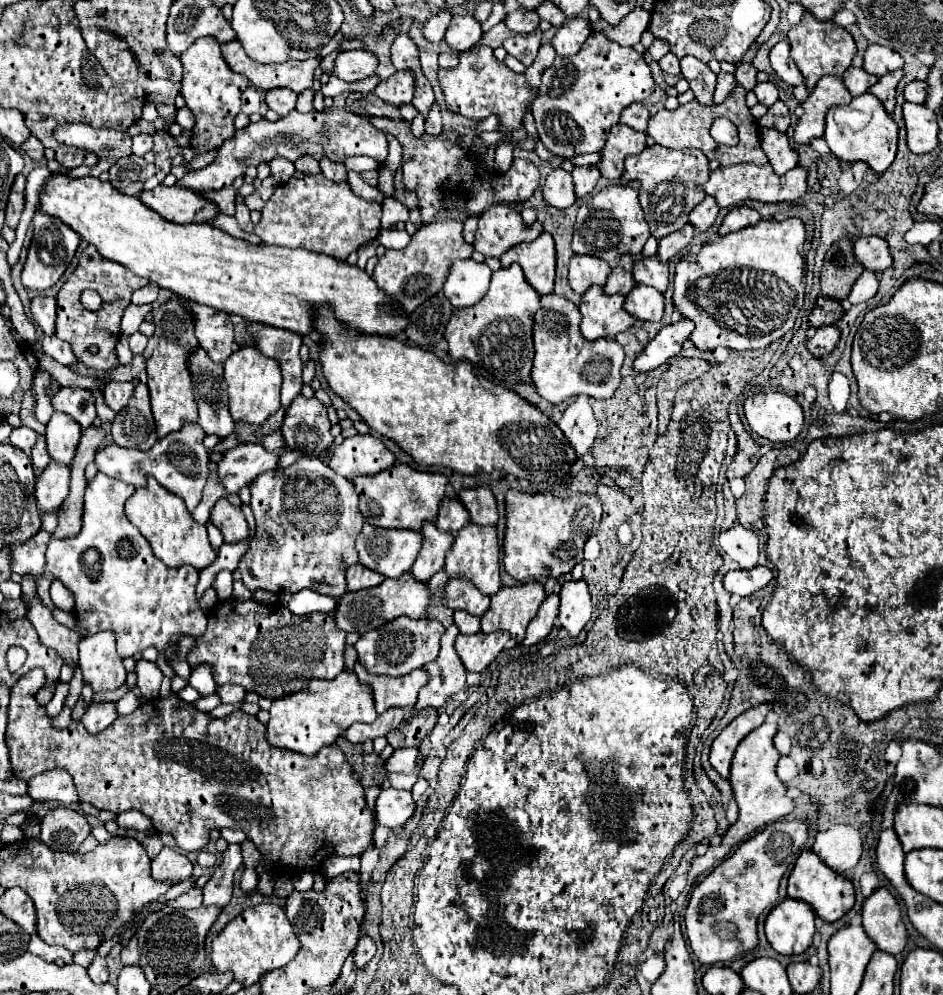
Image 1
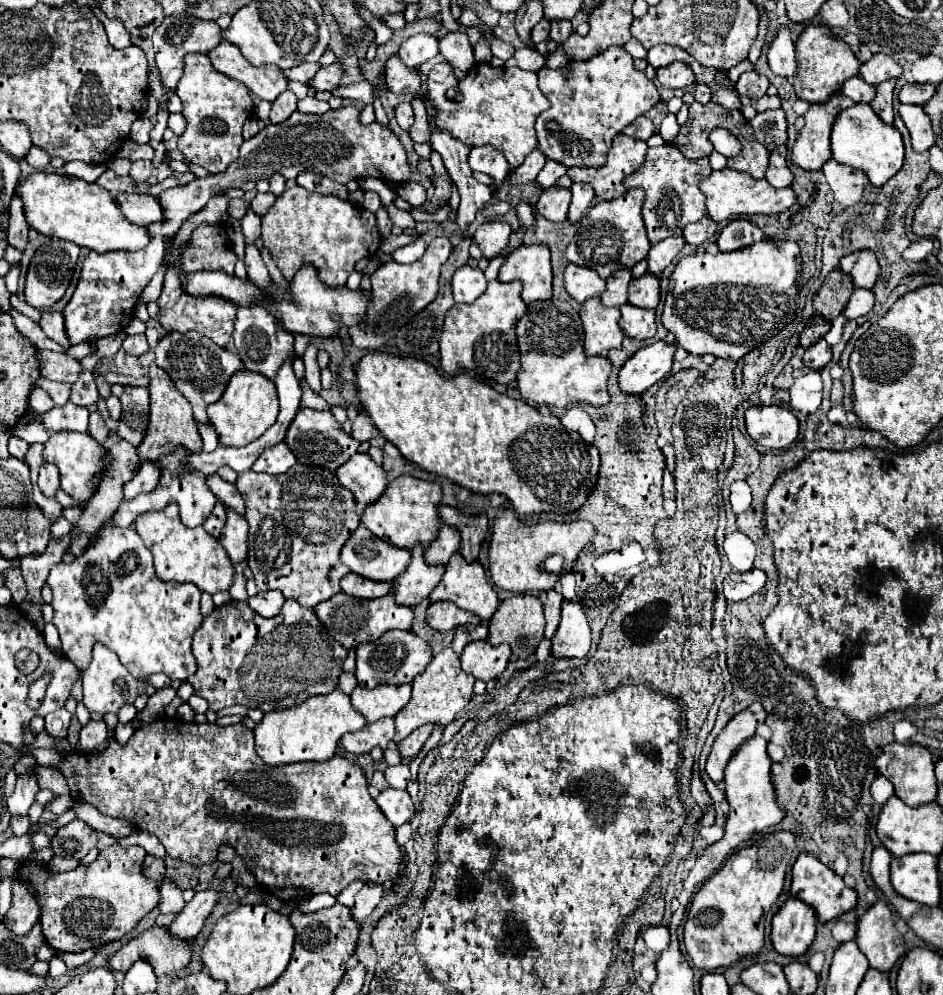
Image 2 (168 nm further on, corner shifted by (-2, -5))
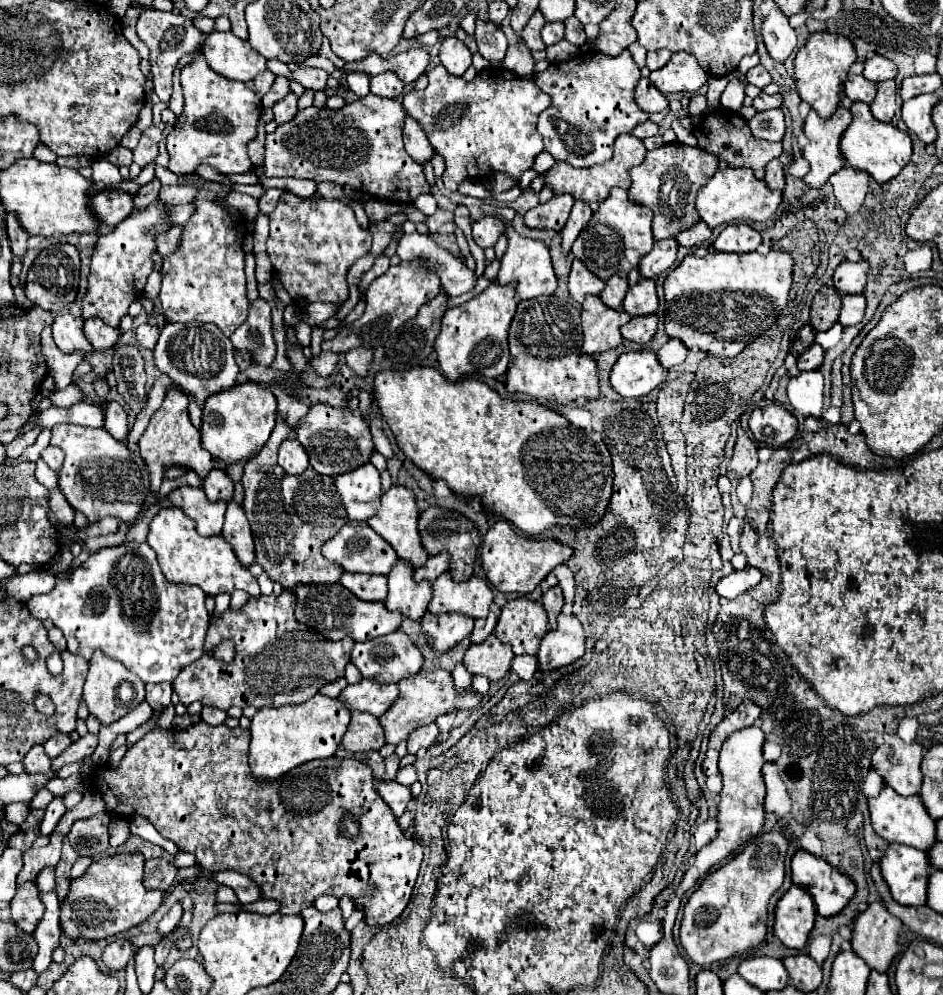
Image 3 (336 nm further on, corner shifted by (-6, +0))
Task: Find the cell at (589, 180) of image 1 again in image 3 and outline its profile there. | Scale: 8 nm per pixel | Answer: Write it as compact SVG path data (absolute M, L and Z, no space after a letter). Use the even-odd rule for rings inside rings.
M576 201L574 207L572 207L572 213L570 213L570 219L568 219L566 227L560 231L560 235L562 235L562 251L564 253L570 253L572 243L576 241L580 231L588 225L590 217L592 217L590 207L584 201Z

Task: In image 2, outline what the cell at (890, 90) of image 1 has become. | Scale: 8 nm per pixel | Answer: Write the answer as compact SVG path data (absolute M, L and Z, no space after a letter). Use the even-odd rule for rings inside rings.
M894 78L878 84L876 86L876 90L878 90L876 98L870 102L874 112L880 114L886 124L892 124L892 120L894 120L894 112L892 112L892 90L894 90L894 84L896 84Z

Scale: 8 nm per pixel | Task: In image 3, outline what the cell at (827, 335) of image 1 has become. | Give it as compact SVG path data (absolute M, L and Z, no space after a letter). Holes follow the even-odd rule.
M812 345L798 357L798 369L800 371L810 371L810 369L820 369L824 361L824 349L820 345Z

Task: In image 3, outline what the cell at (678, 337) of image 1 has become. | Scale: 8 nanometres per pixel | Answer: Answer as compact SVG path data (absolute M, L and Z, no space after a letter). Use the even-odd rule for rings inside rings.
M630 351L614 363L610 385L622 397L642 397L664 383L668 371L658 363L652 351Z

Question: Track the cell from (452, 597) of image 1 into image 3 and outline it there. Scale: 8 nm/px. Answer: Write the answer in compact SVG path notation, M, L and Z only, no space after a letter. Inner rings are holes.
M426 613L426 617L422 617L422 633L428 637L430 649L438 653L448 653L456 643L468 637L472 633L472 625L474 621L458 617L458 613L442 617Z

